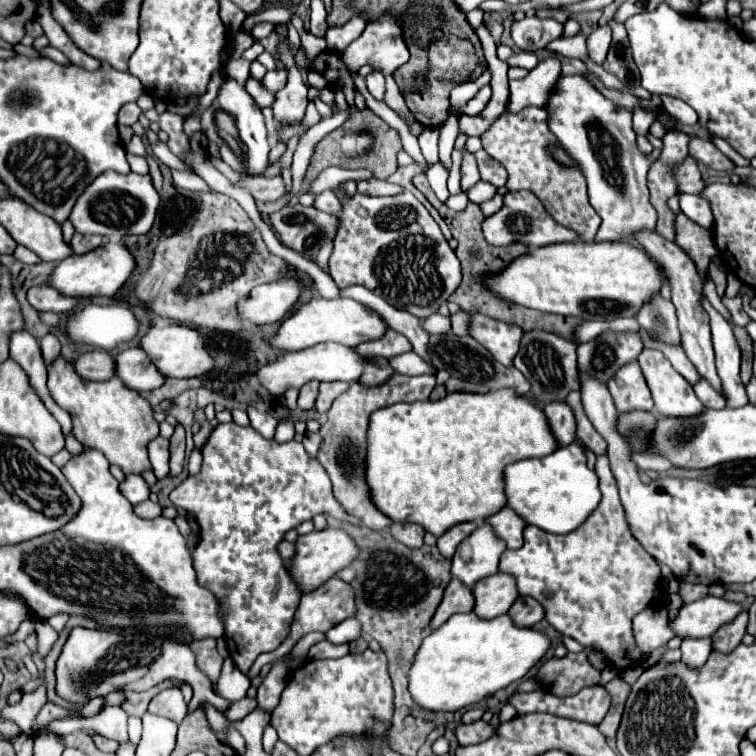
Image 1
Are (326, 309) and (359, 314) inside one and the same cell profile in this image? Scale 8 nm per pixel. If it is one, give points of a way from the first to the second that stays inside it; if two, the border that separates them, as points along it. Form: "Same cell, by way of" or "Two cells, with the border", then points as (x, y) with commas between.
Same cell, by way of (342, 316)

